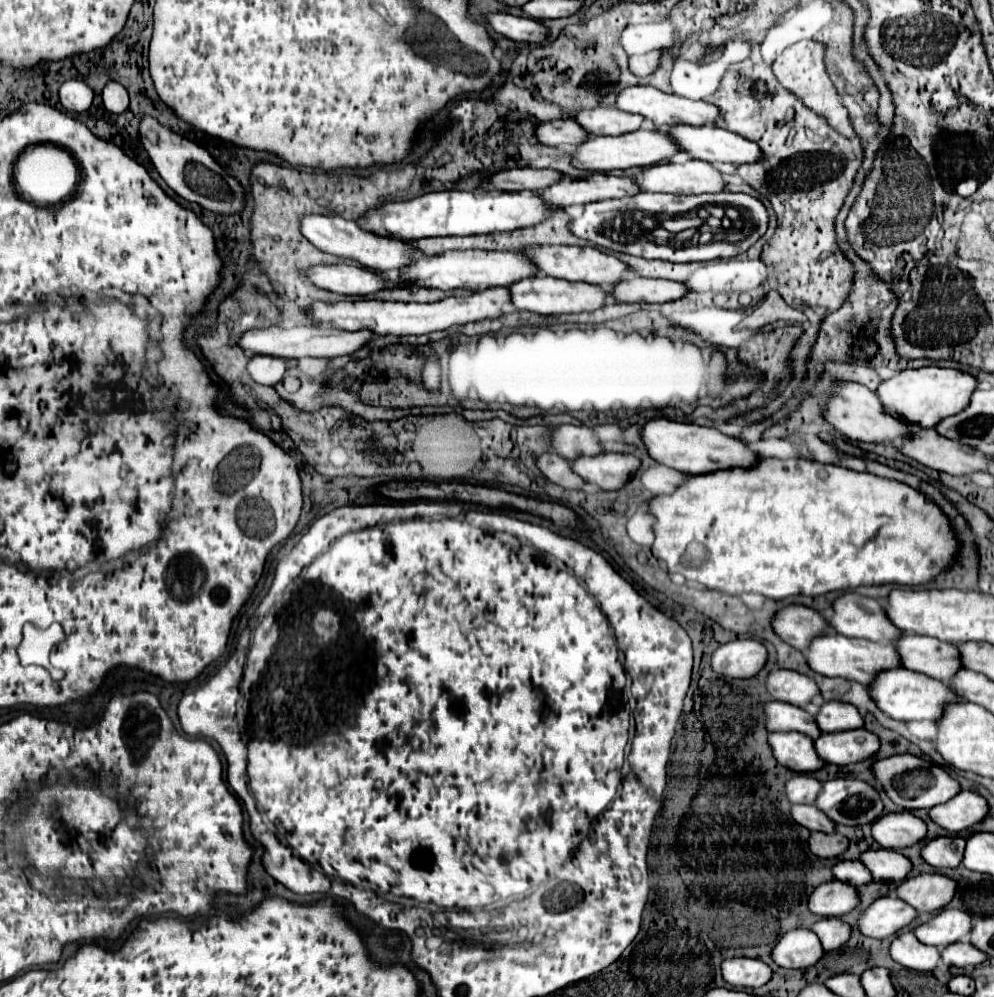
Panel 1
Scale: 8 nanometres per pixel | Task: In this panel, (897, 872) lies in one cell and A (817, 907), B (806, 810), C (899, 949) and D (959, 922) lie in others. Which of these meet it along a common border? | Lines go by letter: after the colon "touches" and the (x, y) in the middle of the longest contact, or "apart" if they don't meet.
A: apart
B: apart
C: apart
D: apart

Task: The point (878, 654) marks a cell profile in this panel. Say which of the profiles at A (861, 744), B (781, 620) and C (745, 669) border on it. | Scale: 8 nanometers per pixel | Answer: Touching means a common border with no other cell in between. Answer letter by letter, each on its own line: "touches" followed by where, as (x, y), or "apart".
A: apart
B: touches (811, 639)
C: apart

